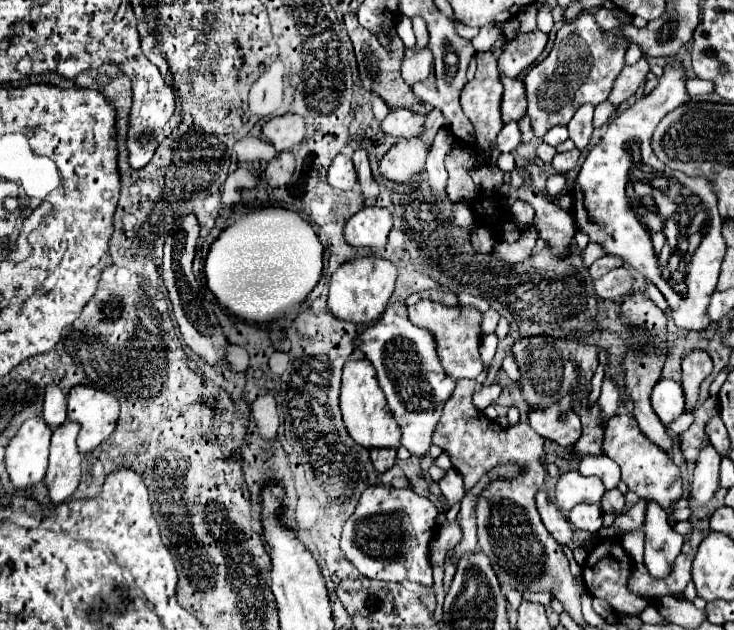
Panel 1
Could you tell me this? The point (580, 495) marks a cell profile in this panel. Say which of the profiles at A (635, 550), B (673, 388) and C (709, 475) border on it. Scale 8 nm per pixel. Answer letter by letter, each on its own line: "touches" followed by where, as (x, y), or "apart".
A: apart
B: apart
C: apart

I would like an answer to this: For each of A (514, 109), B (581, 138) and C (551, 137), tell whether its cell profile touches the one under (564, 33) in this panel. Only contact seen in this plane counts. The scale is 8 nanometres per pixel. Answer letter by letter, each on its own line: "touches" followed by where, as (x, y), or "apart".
A: touches (525, 96)
B: touches (577, 109)
C: touches (553, 127)

